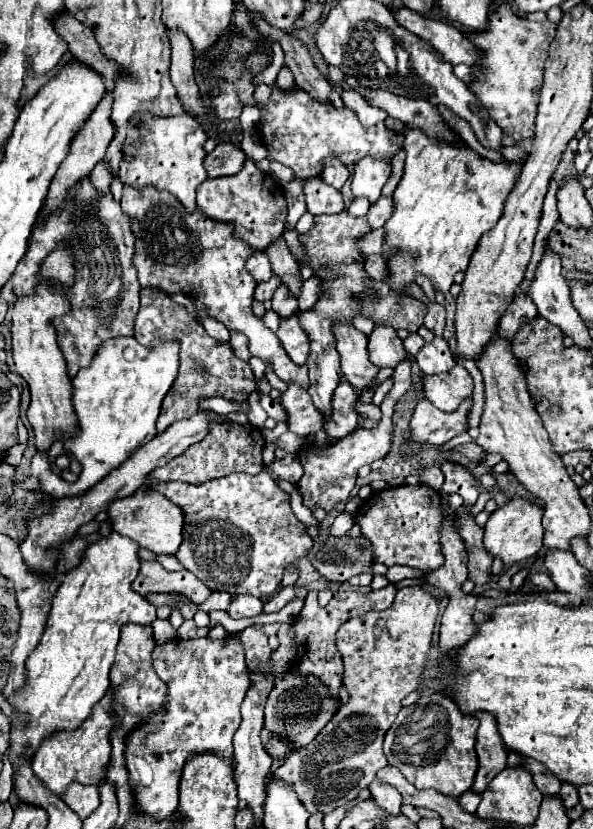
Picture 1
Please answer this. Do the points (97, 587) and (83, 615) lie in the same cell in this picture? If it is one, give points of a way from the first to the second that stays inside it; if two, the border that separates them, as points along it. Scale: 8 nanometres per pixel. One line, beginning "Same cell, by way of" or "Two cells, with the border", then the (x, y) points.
Same cell, by way of (84, 607), (86, 615)

